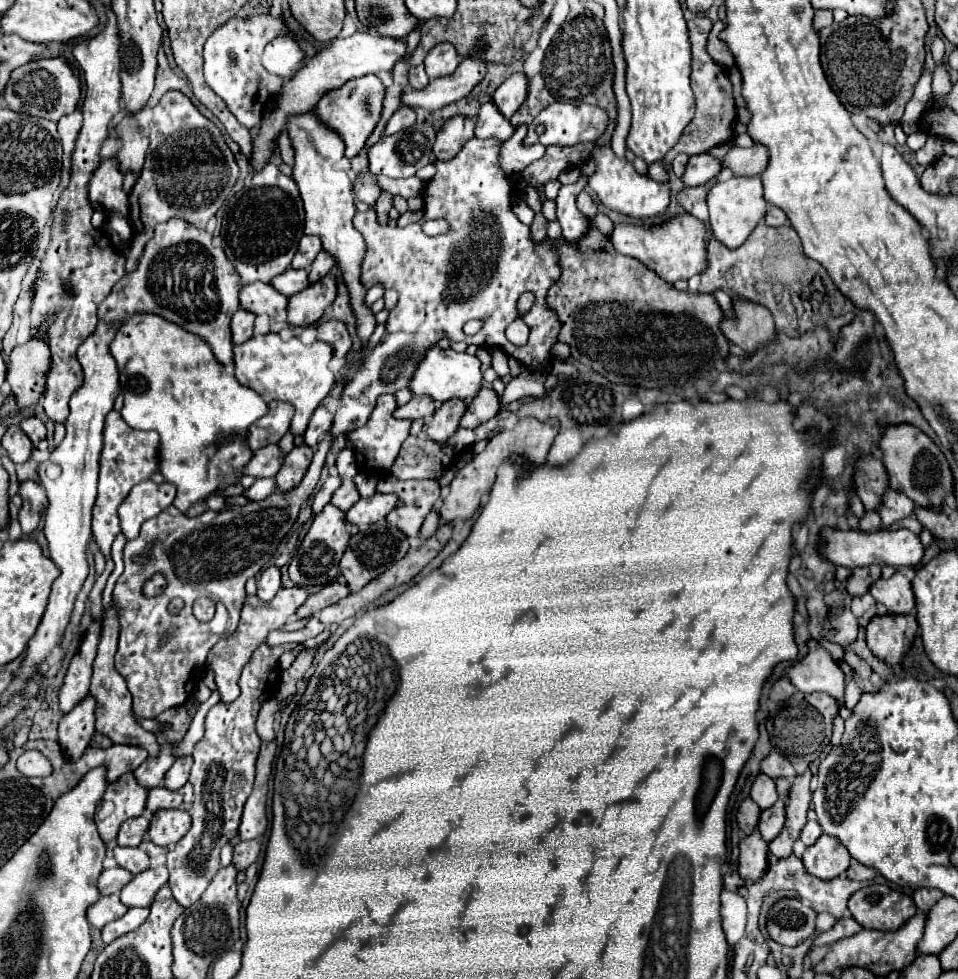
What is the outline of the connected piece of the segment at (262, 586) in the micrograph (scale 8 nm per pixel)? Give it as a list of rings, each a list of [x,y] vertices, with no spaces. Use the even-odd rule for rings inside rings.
[[[269,566],[257,580],[257,598],[267,602],[271,598],[275,598],[275,594],[279,592],[281,588],[281,574],[279,574],[279,568],[275,566]]]

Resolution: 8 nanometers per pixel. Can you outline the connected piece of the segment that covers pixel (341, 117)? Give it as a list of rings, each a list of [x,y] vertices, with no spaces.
[[[365,76],[365,78],[355,78],[341,88],[329,90],[317,104],[317,116],[321,122],[337,130],[345,142],[345,156],[353,158],[359,154],[359,150],[365,146],[365,140],[373,132],[373,128],[379,122],[381,116],[381,102],[383,102],[385,88],[377,76]]]

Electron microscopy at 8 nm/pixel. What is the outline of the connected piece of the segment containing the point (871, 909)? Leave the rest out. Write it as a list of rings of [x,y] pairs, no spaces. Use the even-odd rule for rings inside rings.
[[[869,884],[849,898],[849,912],[863,928],[897,930],[917,912],[917,906],[911,896],[899,890]]]

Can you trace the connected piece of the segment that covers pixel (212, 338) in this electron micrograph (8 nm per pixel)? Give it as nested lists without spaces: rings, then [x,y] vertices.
[[[171,218],[167,224],[159,224],[155,228],[153,238],[147,242],[143,256],[139,260],[139,266],[133,274],[125,274],[111,290],[111,294],[103,300],[99,306],[99,318],[107,322],[119,322],[127,320],[135,314],[157,314],[177,326],[183,326],[183,330],[191,334],[201,334],[205,342],[209,342],[215,358],[221,364],[231,364],[233,360],[233,342],[229,332],[229,322],[233,312],[239,308],[239,274],[231,266],[229,258],[223,254],[221,248],[213,246],[211,236],[203,230],[197,230],[195,226],[187,224],[185,220]]]

